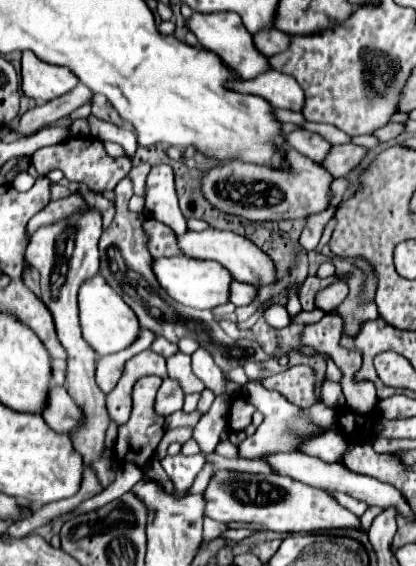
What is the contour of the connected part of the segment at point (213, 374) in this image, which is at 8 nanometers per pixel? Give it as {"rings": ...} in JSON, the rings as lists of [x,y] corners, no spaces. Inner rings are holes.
{"rings":[[[198,349],[192,353],[192,371],[194,375],[216,395],[224,393],[224,381],[220,369],[214,365],[212,355],[208,355],[204,349]]]}

